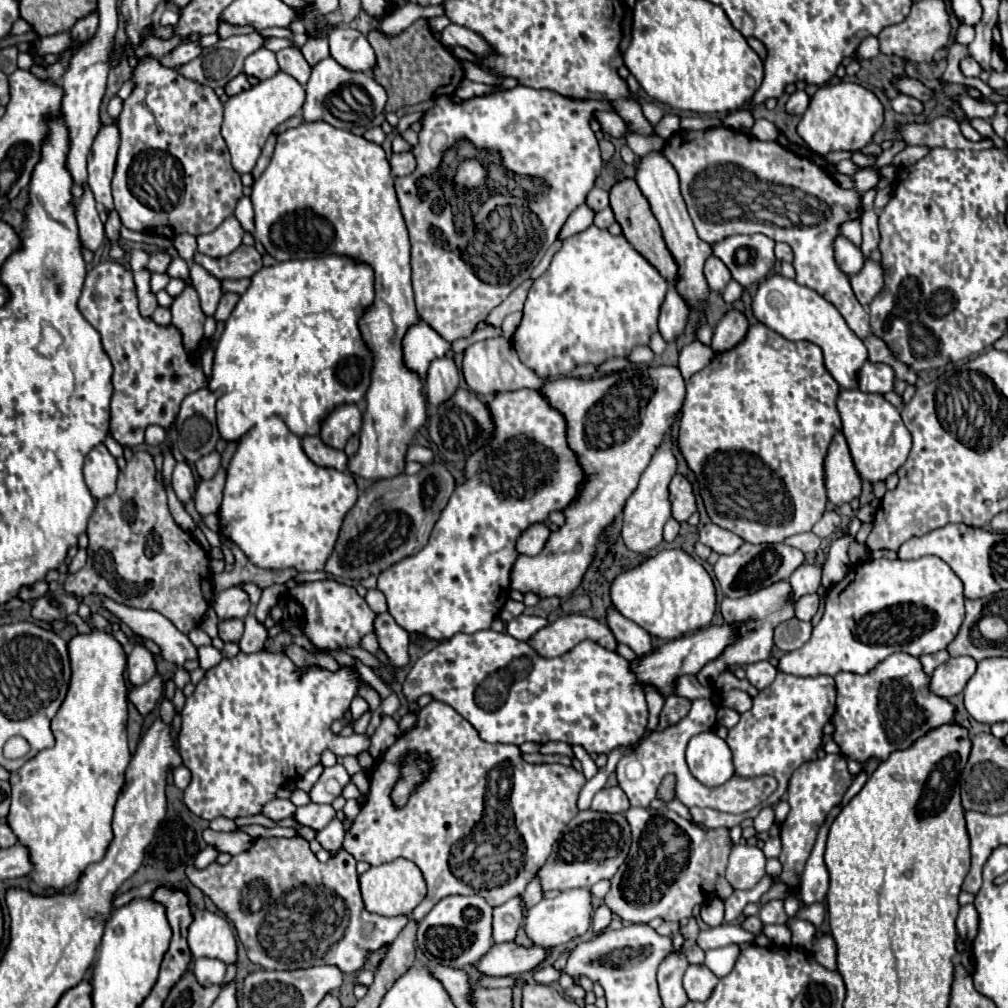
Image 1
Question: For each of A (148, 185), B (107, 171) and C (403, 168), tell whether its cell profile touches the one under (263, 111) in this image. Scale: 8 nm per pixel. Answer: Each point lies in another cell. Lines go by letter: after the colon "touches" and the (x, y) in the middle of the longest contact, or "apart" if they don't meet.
A: touches (226, 143)
B: apart
C: apart

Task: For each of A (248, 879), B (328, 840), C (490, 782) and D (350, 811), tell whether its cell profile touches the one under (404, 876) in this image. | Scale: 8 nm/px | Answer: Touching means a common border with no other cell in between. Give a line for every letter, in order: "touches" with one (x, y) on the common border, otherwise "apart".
A: touches (373, 912)
B: apart
C: touches (417, 867)
D: apart

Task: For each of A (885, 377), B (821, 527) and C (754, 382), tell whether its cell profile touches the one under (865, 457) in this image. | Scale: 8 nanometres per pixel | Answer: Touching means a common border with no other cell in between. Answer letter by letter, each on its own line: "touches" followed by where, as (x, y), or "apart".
A: touches (868, 391)
B: apart
C: touches (838, 410)

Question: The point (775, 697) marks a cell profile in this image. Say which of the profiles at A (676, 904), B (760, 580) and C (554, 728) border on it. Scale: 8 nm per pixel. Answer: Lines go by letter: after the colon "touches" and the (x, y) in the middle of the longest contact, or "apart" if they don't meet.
A: touches (710, 827)
B: apart
C: apart

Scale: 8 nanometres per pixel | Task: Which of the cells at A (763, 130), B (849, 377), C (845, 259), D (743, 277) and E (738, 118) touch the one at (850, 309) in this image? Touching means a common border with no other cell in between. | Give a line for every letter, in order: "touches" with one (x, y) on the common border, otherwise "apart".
A: touches (762, 141)
B: touches (833, 305)
C: touches (835, 258)
D: touches (747, 234)
E: touches (731, 128)

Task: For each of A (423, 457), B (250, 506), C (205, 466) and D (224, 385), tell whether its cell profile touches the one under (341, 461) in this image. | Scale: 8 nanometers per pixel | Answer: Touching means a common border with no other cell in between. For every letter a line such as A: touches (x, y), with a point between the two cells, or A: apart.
A: apart
B: touches (316, 463)
C: apart
D: touches (309, 435)

